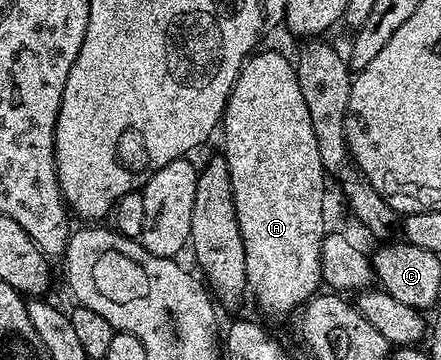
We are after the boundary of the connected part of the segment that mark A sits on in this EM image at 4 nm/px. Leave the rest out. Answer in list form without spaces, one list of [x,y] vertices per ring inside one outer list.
[[[269,49],[266,53],[257,51],[246,60],[241,67],[241,73],[237,76],[236,83],[229,96],[229,101],[225,105],[225,115],[223,118],[223,130],[225,129],[225,150],[223,156],[227,167],[231,171],[231,187],[233,188],[233,198],[235,199],[235,215],[239,219],[239,231],[243,235],[243,251],[247,259],[247,279],[248,288],[257,296],[257,305],[265,313],[293,313],[310,301],[313,296],[322,288],[321,280],[321,248],[323,239],[327,232],[325,226],[325,181],[327,174],[323,163],[319,159],[319,143],[315,143],[315,130],[311,128],[311,115],[307,111],[307,103],[303,103],[303,91],[299,91],[299,79],[292,60],[289,61],[281,53]]]

